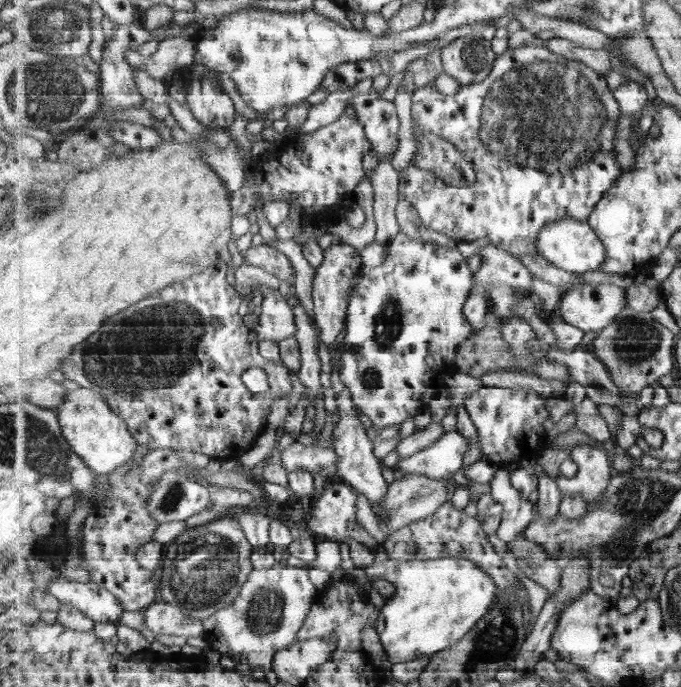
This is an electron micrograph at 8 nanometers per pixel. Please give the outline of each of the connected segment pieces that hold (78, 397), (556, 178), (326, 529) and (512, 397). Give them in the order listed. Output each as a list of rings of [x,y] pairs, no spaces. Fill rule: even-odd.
[[[90,387],[67,391],[65,401],[56,411],[67,442],[75,454],[79,454],[97,474],[108,475],[123,463],[133,460],[133,453],[140,442],[132,434],[126,419],[110,406],[99,391],[91,390]]]
[[[521,46],[520,48],[515,48],[513,50],[508,49],[504,52],[504,54],[498,56],[496,62],[494,63],[494,70],[484,82],[476,83],[469,87],[461,87],[459,92],[457,92],[455,95],[445,95],[441,91],[438,91],[435,85],[428,85],[424,88],[421,88],[420,90],[411,93],[413,103],[412,119],[414,120],[415,125],[413,128],[414,132],[424,132],[424,137],[426,137],[426,133],[429,132],[430,134],[435,134],[436,136],[444,138],[450,143],[453,143],[457,148],[459,148],[459,150],[461,150],[461,154],[464,154],[467,162],[469,162],[473,166],[476,172],[476,182],[471,187],[455,187],[447,185],[445,182],[442,182],[443,180],[437,174],[433,174],[431,170],[423,170],[421,166],[417,166],[417,160],[414,157],[411,160],[411,166],[399,172],[400,196],[404,196],[404,198],[407,198],[412,204],[415,205],[415,207],[417,207],[417,211],[419,211],[419,217],[423,219],[423,223],[425,223],[425,225],[427,225],[429,229],[439,231],[457,240],[471,242],[472,240],[479,240],[479,238],[487,238],[489,242],[493,245],[503,250],[507,250],[509,253],[515,254],[515,256],[519,254],[537,255],[539,254],[539,246],[537,246],[537,240],[539,240],[539,233],[543,232],[543,227],[545,227],[545,225],[551,224],[551,222],[553,221],[561,221],[563,219],[587,221],[588,218],[591,216],[591,213],[594,212],[594,208],[598,206],[598,203],[600,201],[602,201],[602,196],[606,193],[607,190],[610,190],[614,186],[614,183],[617,182],[617,180],[619,180],[621,176],[623,176],[623,169],[621,168],[621,166],[619,166],[619,164],[617,164],[617,160],[615,160],[615,154],[613,151],[613,148],[615,148],[615,132],[613,131],[615,130],[615,126],[617,126],[617,120],[619,120],[619,117],[622,115],[622,112],[620,110],[621,106],[619,106],[618,100],[616,99],[616,93],[609,90],[609,86],[607,86],[607,80],[605,80],[605,77],[599,74],[599,72],[593,71],[585,63],[581,63],[572,59],[565,59],[562,55],[557,55],[555,52],[550,51],[547,47],[542,48],[539,46]]]
[[[333,482],[329,485],[325,485],[324,492],[320,498],[315,502],[312,516],[307,523],[307,527],[313,535],[323,536],[328,538],[329,541],[335,543],[348,543],[350,539],[353,541],[367,546],[369,550],[377,547],[377,543],[372,538],[363,526],[357,522],[357,508],[355,507],[357,502],[357,494],[355,494],[355,488],[351,487],[347,483]]]
[[[481,386],[471,394],[464,406],[477,428],[479,448],[481,450],[480,460],[489,461],[495,465],[505,468],[511,463],[520,462],[523,458],[534,458],[538,460],[547,452],[549,446],[546,443],[546,432],[542,423],[550,418],[545,407],[545,396],[537,390],[525,390],[509,387],[485,387]]]

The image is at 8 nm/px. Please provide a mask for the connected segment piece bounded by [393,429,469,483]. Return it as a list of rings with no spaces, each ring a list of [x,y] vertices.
[[[456,429],[445,432],[439,442],[417,454],[401,459],[393,466],[394,477],[401,480],[409,474],[425,474],[433,480],[453,481],[457,470],[463,468],[465,452],[469,450],[468,440]]]

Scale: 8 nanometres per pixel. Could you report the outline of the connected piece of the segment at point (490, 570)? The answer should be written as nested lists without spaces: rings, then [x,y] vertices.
[[[452,499],[447,501],[433,516],[412,522],[403,531],[396,532],[384,542],[384,549],[388,558],[395,561],[438,560],[439,558],[469,559],[486,571],[500,589],[510,593],[510,589],[524,587],[521,582],[513,582],[515,576],[505,560],[497,554],[495,546],[489,542],[479,516],[467,516],[465,510],[455,508]]]

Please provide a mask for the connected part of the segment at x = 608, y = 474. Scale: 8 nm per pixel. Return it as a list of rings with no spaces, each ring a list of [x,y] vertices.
[[[577,445],[571,449],[571,458],[578,469],[576,476],[572,478],[557,478],[562,497],[579,493],[585,497],[588,505],[601,501],[603,493],[607,492],[607,485],[611,484],[611,477],[616,473],[609,462],[607,450]]]

